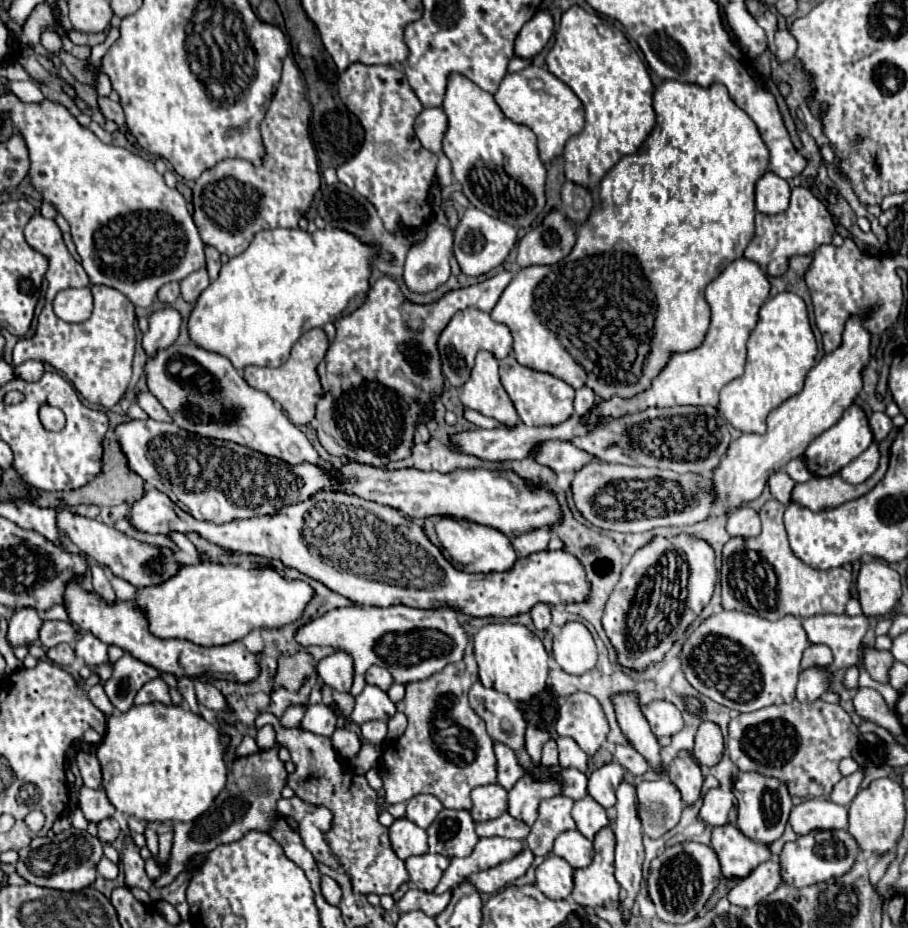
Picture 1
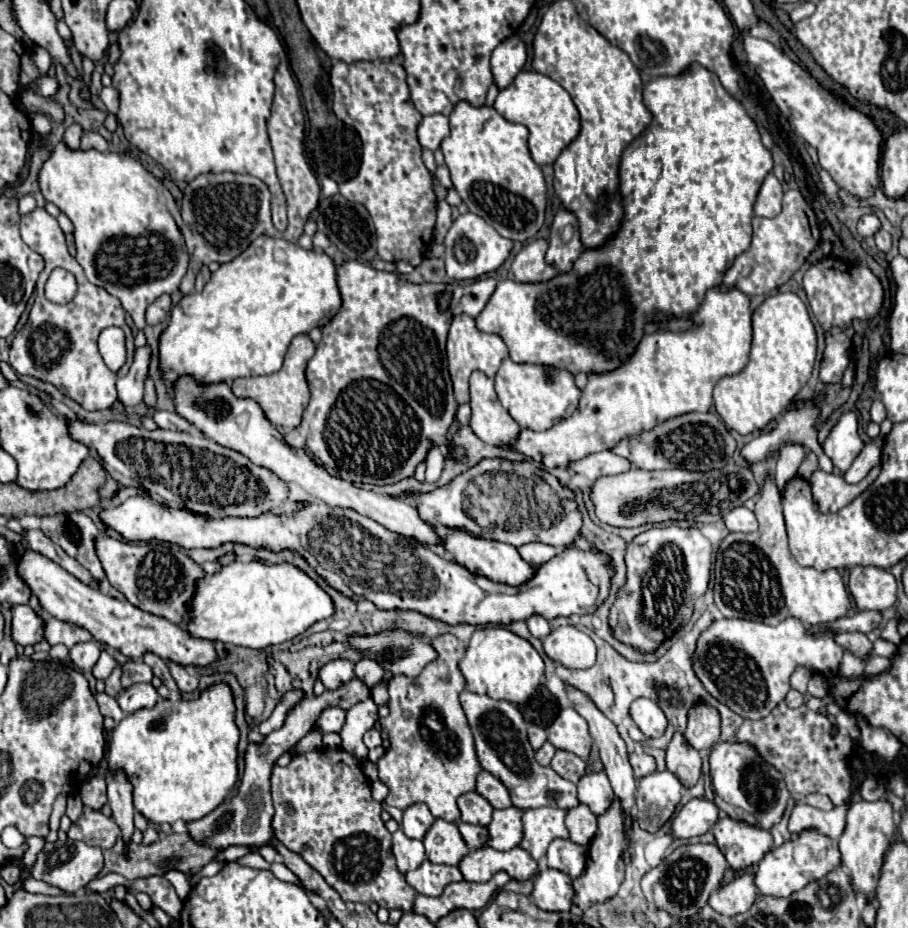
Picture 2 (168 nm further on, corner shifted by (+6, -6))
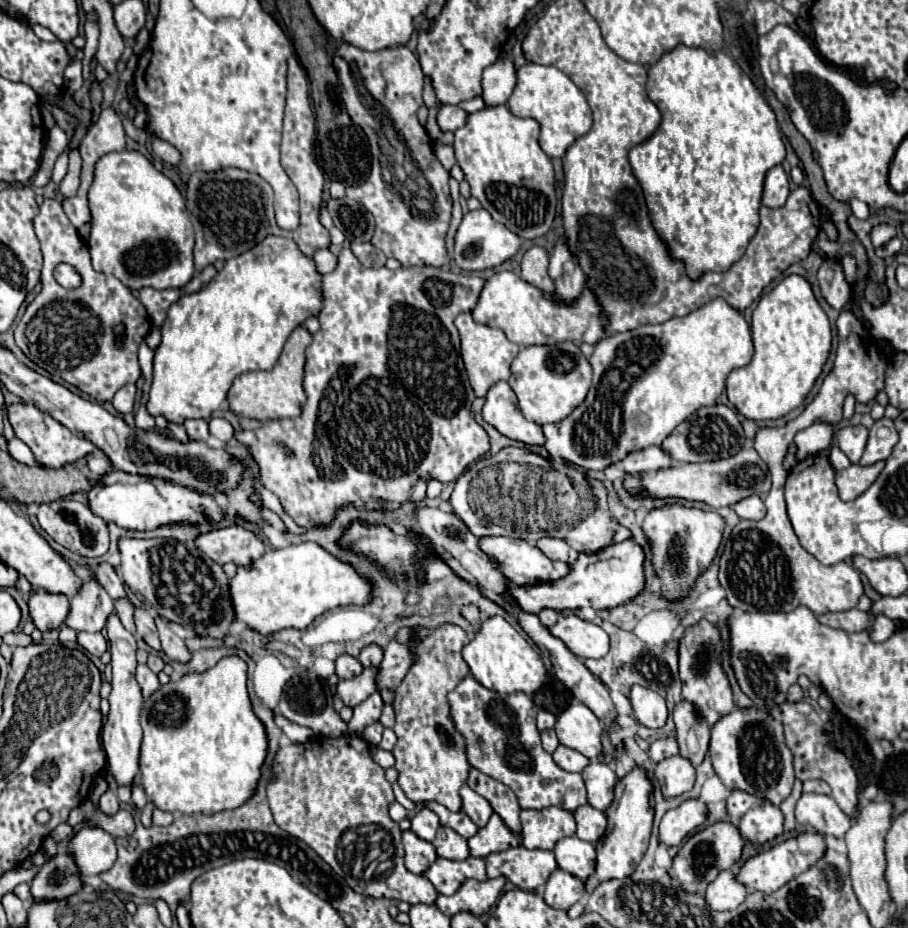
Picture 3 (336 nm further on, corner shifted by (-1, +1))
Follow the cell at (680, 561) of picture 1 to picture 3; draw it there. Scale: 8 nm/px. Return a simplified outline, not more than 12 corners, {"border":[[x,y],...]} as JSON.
{"border":[[667,505],[641,529],[661,597],[681,601],[715,559],[723,519]]}

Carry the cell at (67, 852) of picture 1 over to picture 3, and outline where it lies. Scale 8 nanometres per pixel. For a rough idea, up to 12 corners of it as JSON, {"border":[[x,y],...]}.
{"border":[[97,827],[67,841],[81,877],[111,869],[115,839]]}

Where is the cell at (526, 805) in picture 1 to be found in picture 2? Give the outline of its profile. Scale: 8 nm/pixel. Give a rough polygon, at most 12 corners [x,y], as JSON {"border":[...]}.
{"border":[[494,810],[488,844],[512,850],[522,840],[522,810]]}

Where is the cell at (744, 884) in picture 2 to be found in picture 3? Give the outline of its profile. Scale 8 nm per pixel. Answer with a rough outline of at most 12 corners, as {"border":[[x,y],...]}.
{"border":[[723,871],[707,887],[705,901],[713,911],[737,909],[747,887],[735,871]]}

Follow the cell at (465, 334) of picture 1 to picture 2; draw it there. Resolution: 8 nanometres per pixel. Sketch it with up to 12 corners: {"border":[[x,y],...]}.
{"border":[[454,316],[446,352],[458,404],[468,378],[494,378],[508,356],[504,340]]}

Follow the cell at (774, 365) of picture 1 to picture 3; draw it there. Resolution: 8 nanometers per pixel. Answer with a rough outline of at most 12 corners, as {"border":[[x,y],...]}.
{"border":[[789,275],[753,311],[727,397],[747,419],[805,401],[831,351],[811,285]]}

